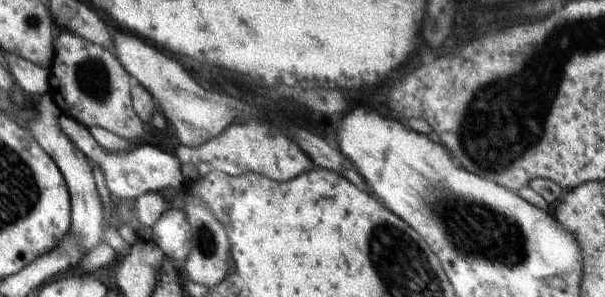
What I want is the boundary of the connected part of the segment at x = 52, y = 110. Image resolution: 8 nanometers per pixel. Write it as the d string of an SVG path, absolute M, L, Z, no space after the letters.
M48 91L41 94L39 103L37 103L37 106L33 110L34 119L28 121L27 129L29 133L33 134L35 141L41 146L41 149L53 159L55 165L57 165L59 171L62 173L63 179L65 179L71 197L70 231L71 235L75 235L81 251L83 253L89 253L93 247L97 247L101 243L107 243L107 245L110 245L115 250L118 256L125 257L129 253L131 245L121 238L117 227L113 227L113 223L107 219L105 207L101 203L101 197L97 192L93 173L89 166L90 159L85 153L81 153L77 149L77 145L59 127L59 117L61 117L62 111L57 107L57 104L53 101Z

